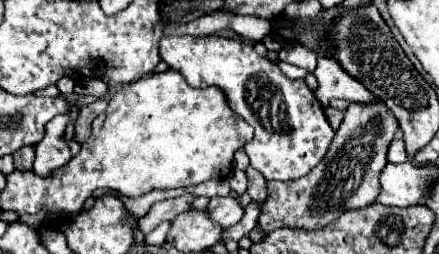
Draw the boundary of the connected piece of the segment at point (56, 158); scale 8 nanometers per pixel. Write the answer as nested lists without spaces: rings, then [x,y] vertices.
[[[68,116],[54,118],[46,124],[46,136],[36,146],[36,160],[34,160],[34,172],[38,176],[48,176],[52,170],[62,168],[70,162],[72,154],[68,148],[68,142],[64,140]]]

